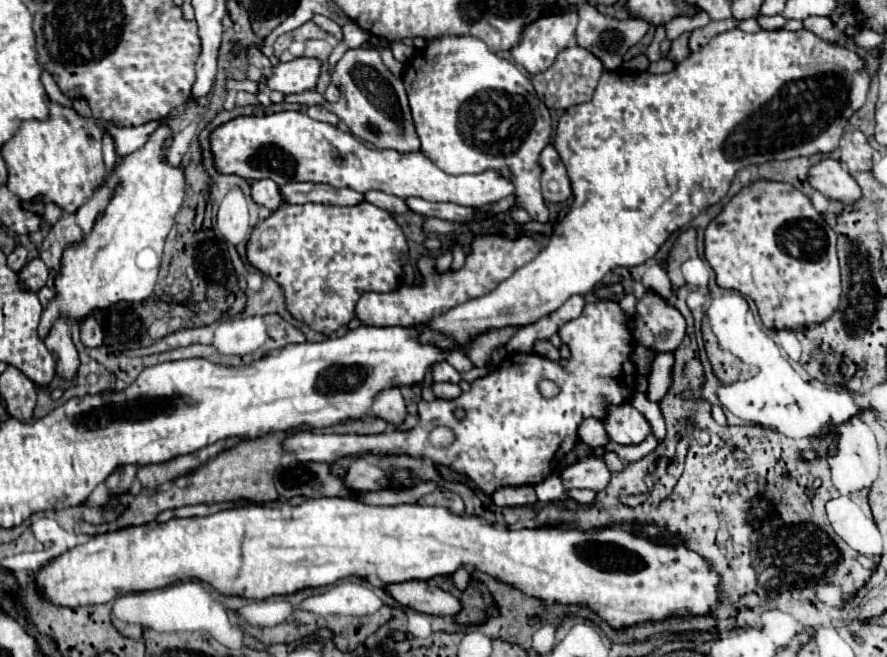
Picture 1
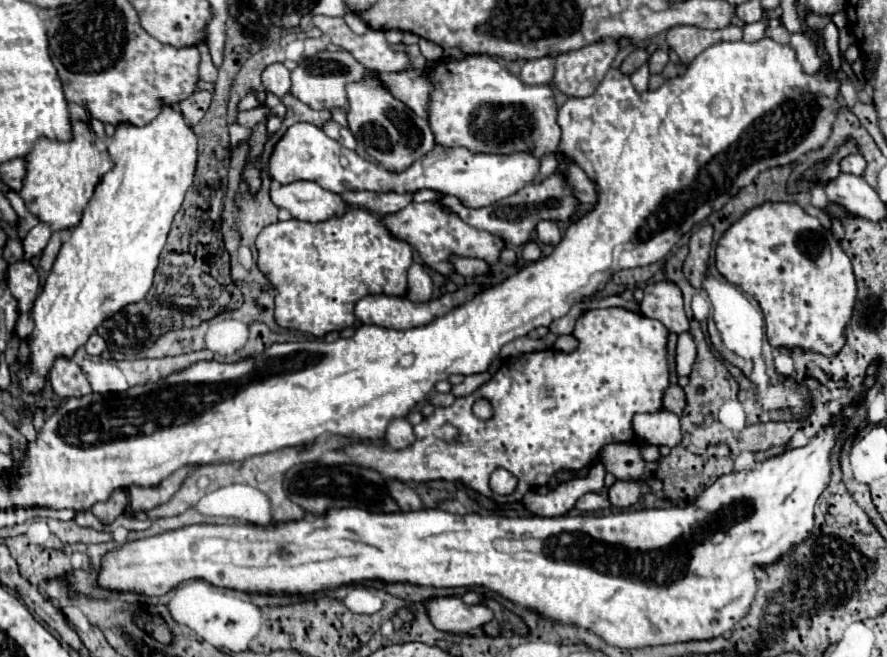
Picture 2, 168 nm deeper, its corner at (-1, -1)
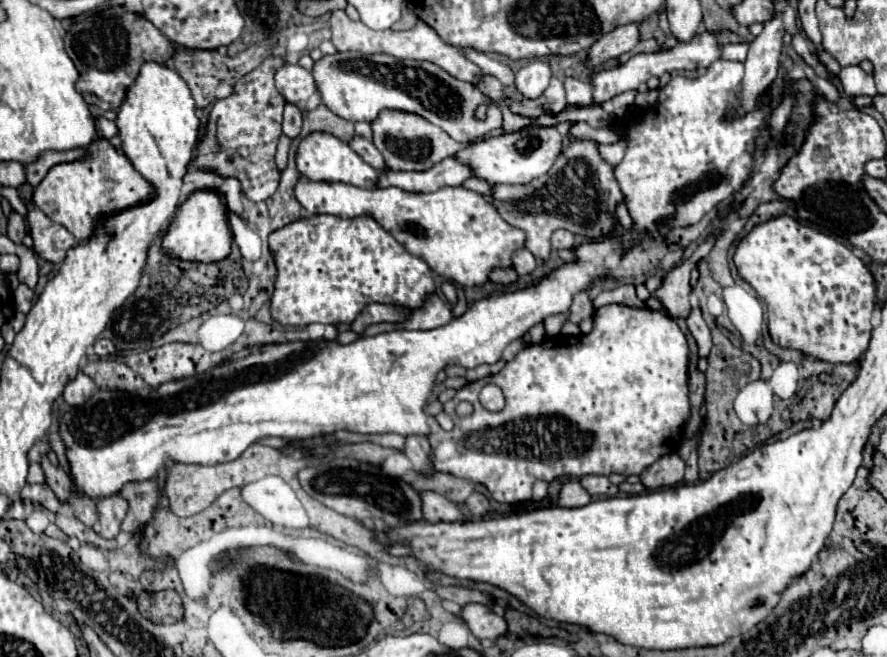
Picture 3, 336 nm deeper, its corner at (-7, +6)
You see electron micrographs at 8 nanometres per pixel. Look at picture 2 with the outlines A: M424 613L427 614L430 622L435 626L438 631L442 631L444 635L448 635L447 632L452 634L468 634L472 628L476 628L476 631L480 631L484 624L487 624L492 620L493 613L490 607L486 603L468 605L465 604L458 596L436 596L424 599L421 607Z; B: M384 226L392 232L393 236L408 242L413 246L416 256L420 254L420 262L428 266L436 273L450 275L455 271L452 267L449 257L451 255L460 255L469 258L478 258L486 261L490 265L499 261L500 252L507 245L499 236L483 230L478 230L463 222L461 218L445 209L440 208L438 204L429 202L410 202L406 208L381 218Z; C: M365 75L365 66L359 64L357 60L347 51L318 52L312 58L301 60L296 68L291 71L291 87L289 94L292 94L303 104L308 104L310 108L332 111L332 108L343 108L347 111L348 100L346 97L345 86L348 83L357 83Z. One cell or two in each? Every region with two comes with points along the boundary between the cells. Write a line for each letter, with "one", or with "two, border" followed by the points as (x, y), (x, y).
A: one
B: one
C: one

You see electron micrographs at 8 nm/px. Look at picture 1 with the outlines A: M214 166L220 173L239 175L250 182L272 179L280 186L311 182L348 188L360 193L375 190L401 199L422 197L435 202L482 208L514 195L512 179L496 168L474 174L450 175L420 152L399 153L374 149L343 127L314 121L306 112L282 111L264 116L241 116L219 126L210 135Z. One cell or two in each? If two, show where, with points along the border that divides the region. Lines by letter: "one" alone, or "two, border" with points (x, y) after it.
A: one

